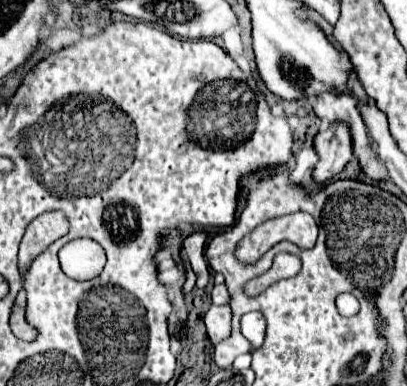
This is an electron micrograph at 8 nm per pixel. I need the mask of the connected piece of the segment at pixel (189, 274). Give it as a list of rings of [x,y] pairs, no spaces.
[[[181,255],[181,260],[184,264],[186,274],[186,280],[183,285],[183,293],[187,294],[195,287],[197,277],[191,268],[188,258],[184,255]]]

